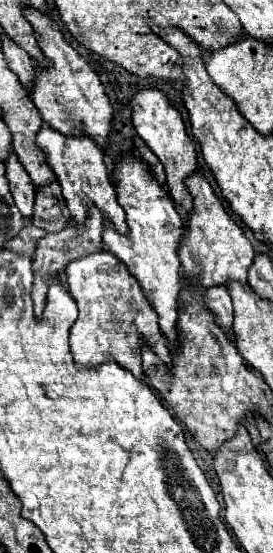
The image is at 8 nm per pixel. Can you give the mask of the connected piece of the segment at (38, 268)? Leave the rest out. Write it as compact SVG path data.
M90 206L88 216L84 220L84 232L82 234L78 234L78 224L70 218L68 224L60 232L46 234L44 238L40 238L36 242L34 264L32 264L32 272L34 272L32 300L34 300L34 312L36 312L36 316L40 316L40 312L44 310L44 304L46 304L48 276L56 274L58 278L64 278L64 268L66 268L66 262L70 262L70 258L76 258L76 256L82 256L82 254L90 254L94 250L102 250L102 230L104 230L104 216L102 216L102 212L100 212L98 206Z

